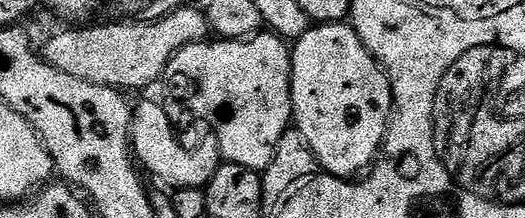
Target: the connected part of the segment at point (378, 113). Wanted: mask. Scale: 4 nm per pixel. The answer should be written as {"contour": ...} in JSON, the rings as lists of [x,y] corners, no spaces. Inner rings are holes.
{"contour":[[[335,22],[329,26],[313,25],[303,36],[295,39],[294,45],[290,50],[292,56],[292,116],[294,119],[295,129],[302,132],[302,136],[306,136],[306,140],[310,140],[310,148],[314,152],[319,169],[323,173],[332,175],[333,178],[351,179],[352,174],[356,174],[359,170],[367,171],[369,167],[375,163],[383,145],[385,137],[388,133],[388,123],[394,113],[394,95],[392,85],[388,83],[388,75],[382,69],[379,62],[373,58],[367,48],[362,44],[362,40],[352,29],[351,25],[344,22]]]}

